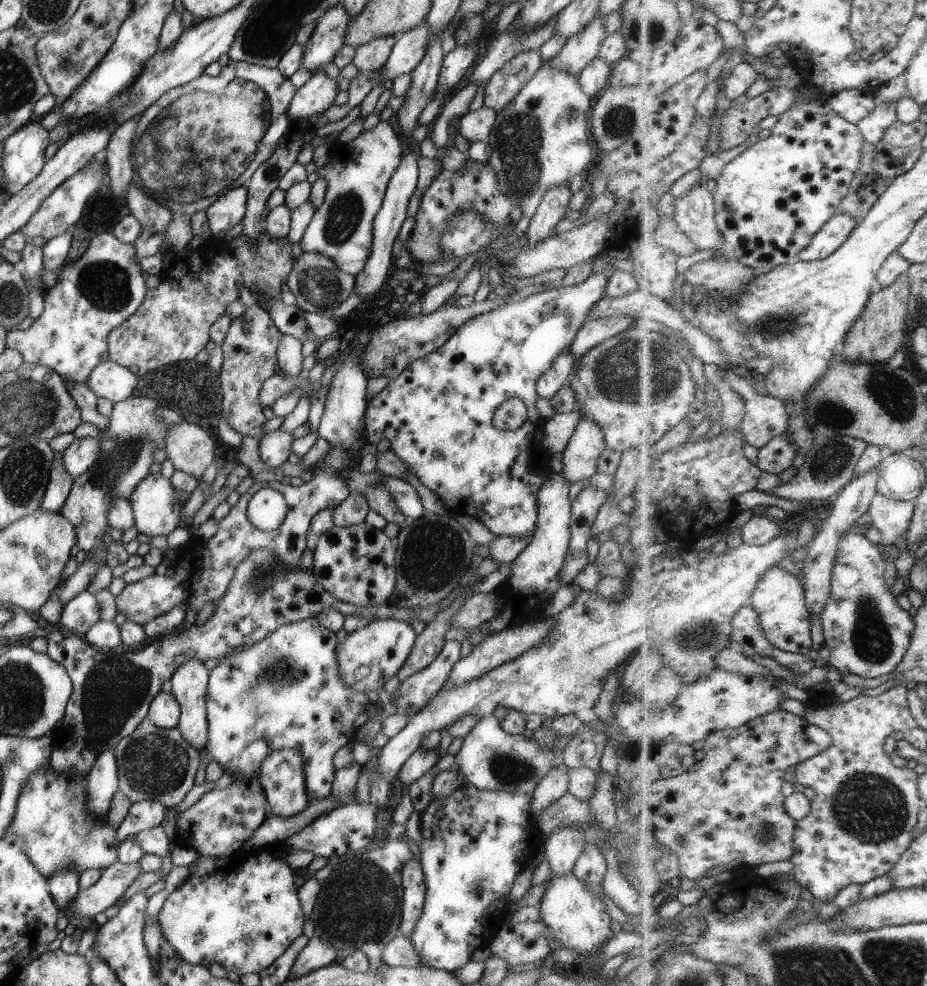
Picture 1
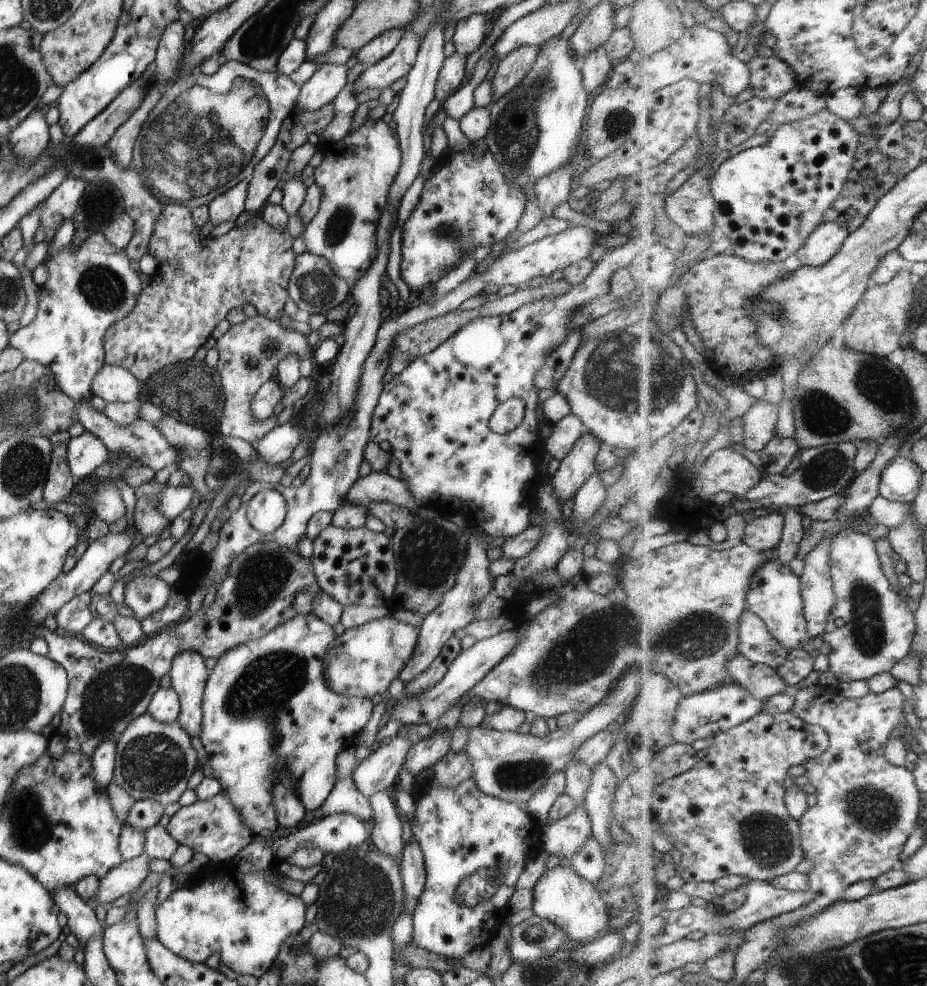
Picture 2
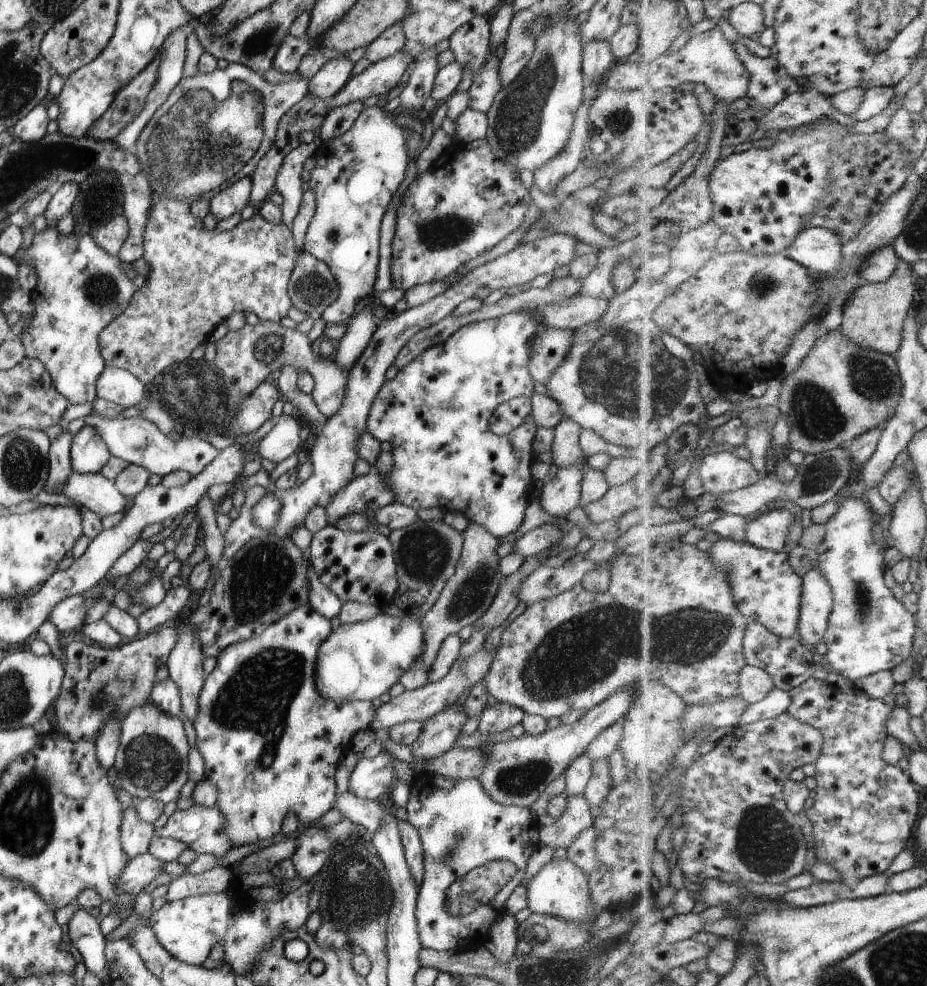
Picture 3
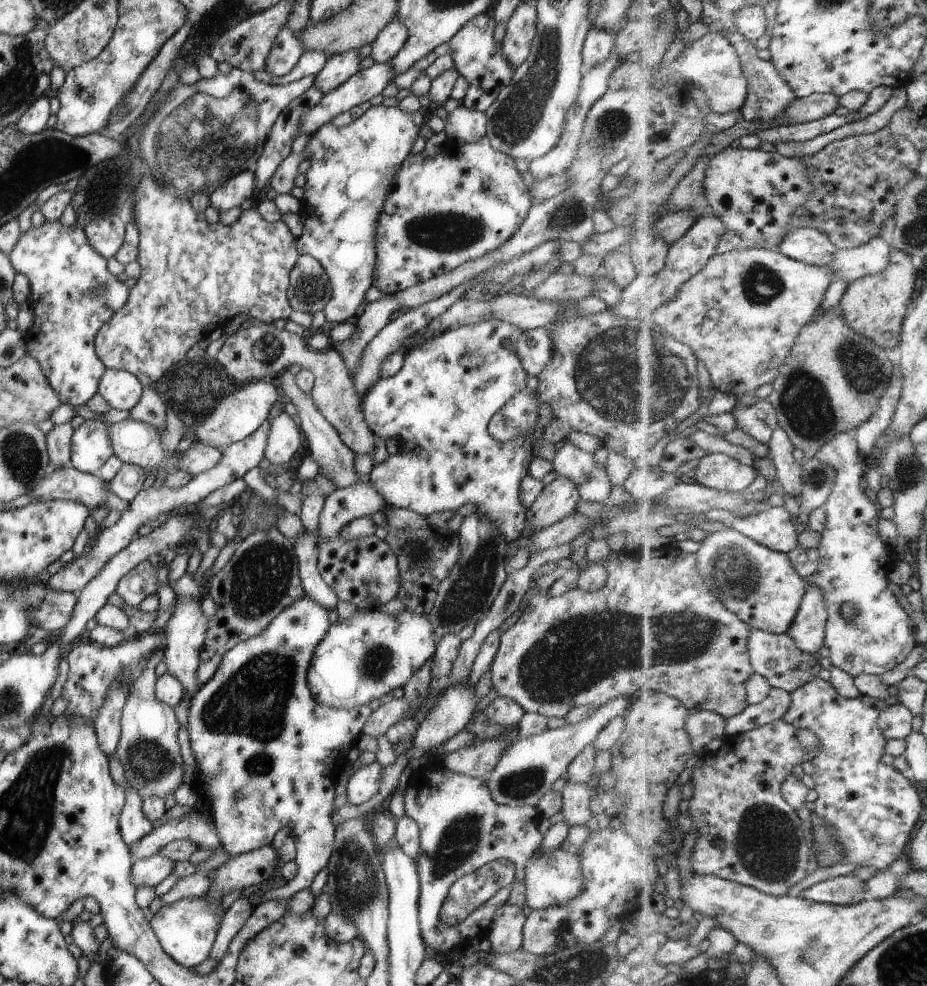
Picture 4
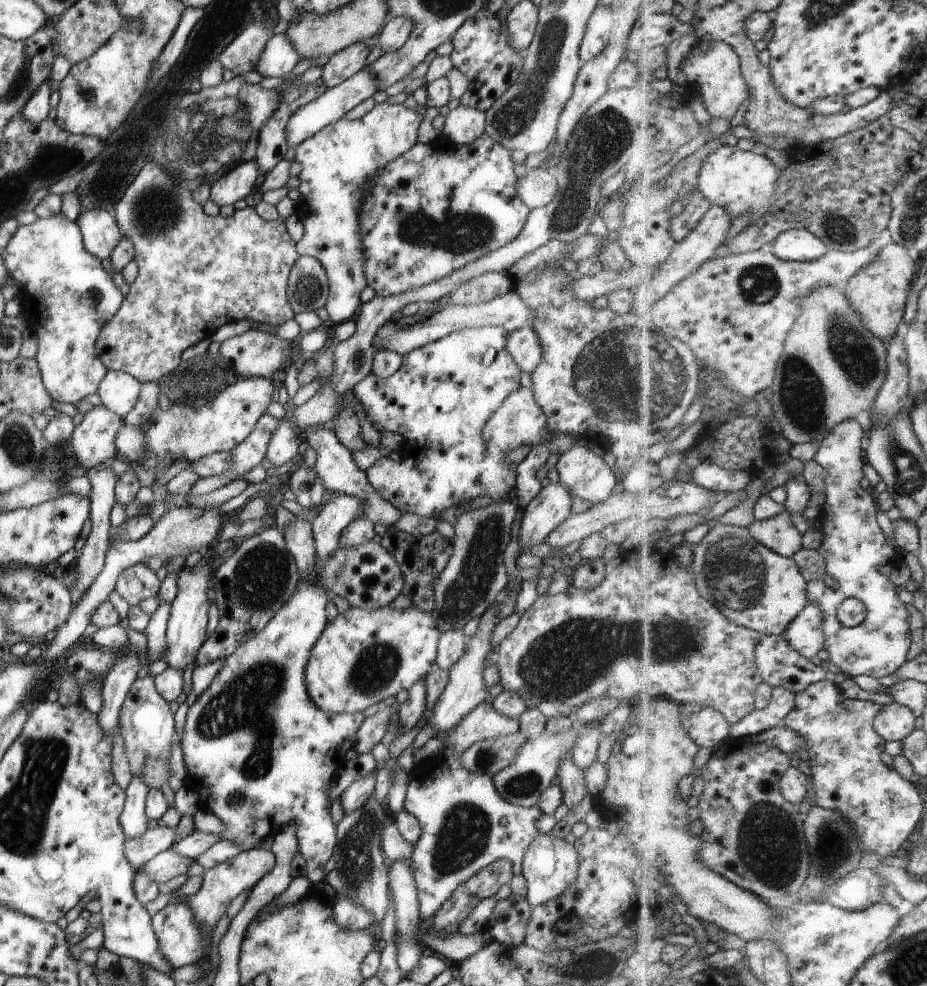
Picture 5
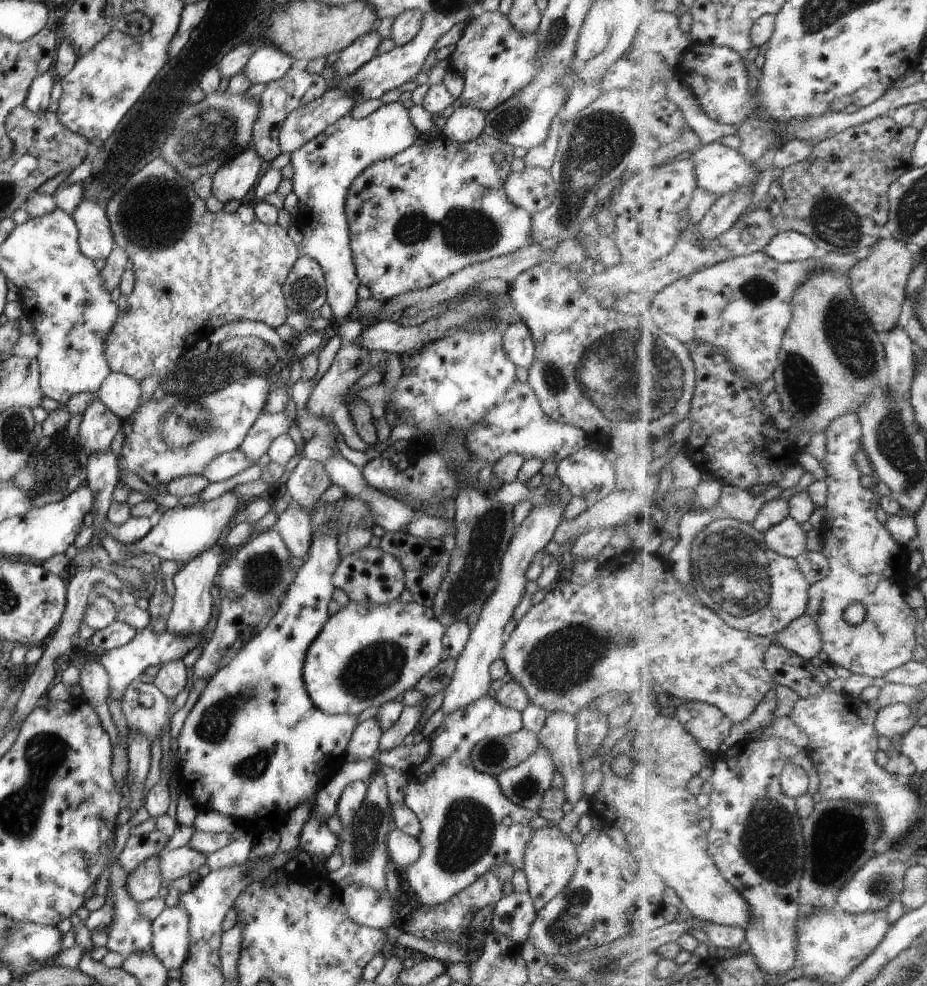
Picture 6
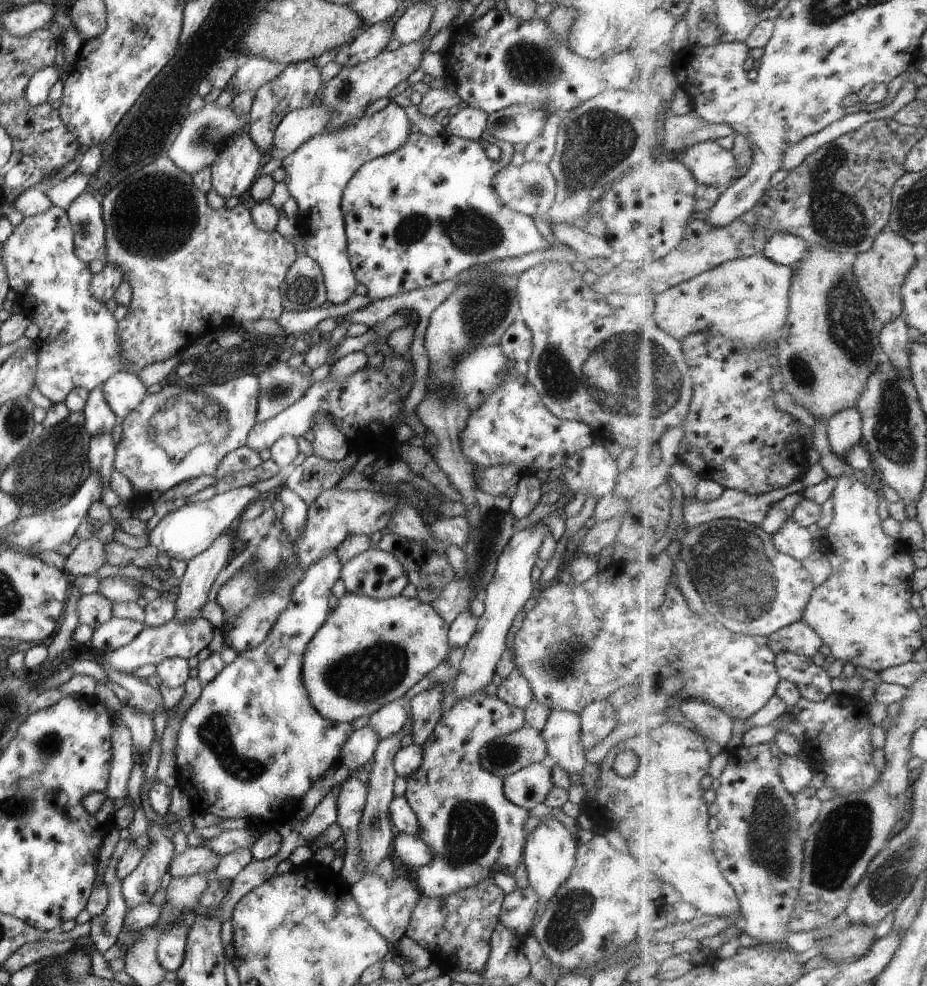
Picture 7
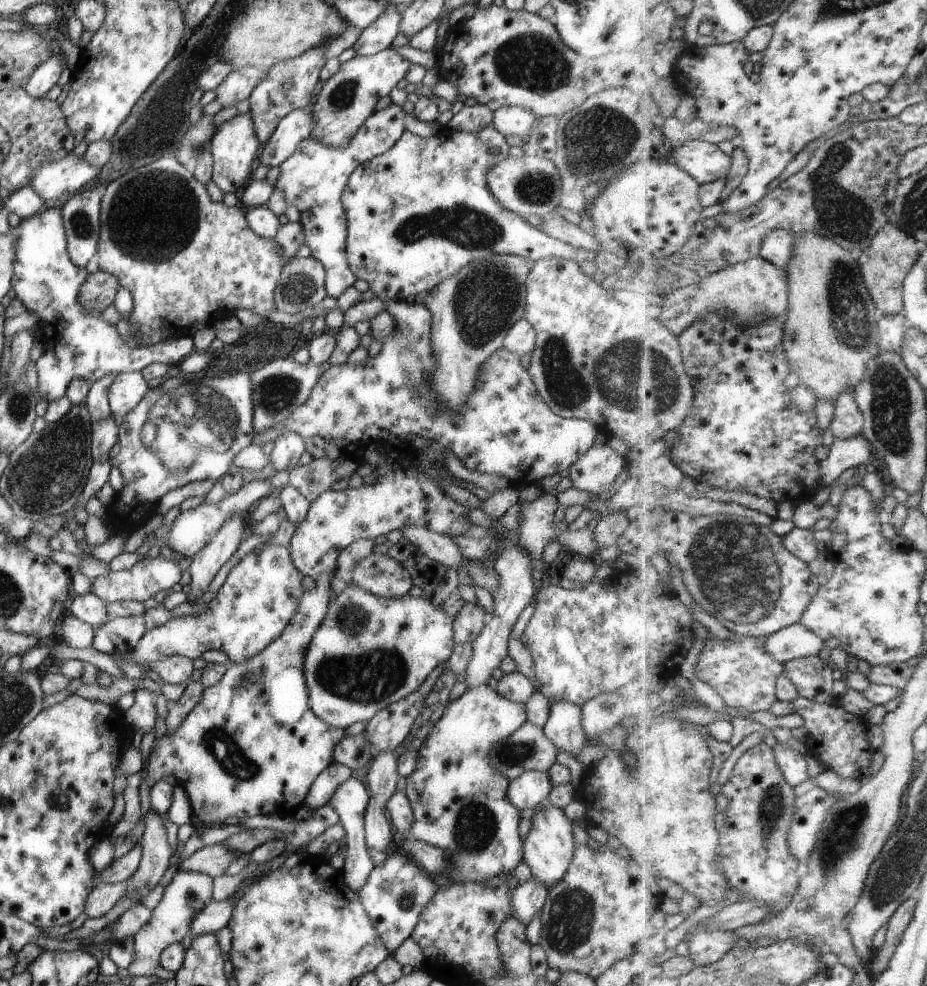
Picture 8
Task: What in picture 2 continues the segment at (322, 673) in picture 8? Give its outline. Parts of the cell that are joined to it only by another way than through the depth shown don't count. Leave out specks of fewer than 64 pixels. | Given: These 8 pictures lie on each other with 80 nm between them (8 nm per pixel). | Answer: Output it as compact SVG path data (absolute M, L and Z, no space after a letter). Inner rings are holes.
M391 616L345 629L325 649L322 667L326 682L333 692L345 697L370 699L375 694L381 695L413 654L417 639L418 629Z

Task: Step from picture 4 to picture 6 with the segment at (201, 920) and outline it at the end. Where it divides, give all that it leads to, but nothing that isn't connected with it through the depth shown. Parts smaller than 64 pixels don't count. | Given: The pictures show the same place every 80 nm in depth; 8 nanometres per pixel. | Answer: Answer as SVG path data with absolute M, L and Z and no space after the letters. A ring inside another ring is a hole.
M181 905L164 906L150 927L150 950L167 970L178 969L185 962L189 948L186 910Z

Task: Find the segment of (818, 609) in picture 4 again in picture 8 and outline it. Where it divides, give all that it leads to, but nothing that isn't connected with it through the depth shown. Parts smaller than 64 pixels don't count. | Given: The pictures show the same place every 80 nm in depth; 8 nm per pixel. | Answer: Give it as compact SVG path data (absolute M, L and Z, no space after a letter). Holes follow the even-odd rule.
M798 623L767 638L766 650L775 656L782 664L800 657L815 657L825 655L825 642L807 626Z

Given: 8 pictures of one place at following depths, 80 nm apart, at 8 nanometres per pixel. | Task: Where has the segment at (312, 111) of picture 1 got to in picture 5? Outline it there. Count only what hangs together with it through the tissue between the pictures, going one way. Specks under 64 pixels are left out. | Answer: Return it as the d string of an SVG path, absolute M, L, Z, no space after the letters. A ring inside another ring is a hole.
M368 41L350 44L329 57L329 60L321 67L320 74L327 89L365 68L365 56L370 52L367 47Z

